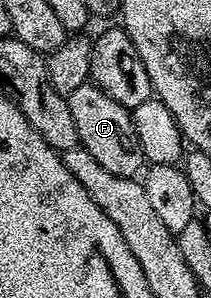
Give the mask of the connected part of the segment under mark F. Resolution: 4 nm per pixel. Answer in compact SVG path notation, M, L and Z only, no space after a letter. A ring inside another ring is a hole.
M88 84L77 88L77 92L66 95L69 112L73 112L73 124L77 124L79 145L105 168L105 172L113 172L113 176L135 178L144 169L145 159L141 152L141 144L137 140L137 128L131 119L131 111L126 106L117 104L101 88Z

